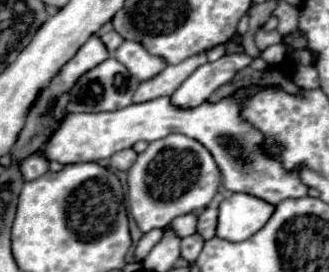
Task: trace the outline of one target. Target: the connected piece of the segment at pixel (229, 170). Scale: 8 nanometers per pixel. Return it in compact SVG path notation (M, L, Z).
M259 87L239 89L237 93L219 103L205 101L195 109L177 109L169 103L169 97L159 97L145 103L133 103L119 111L69 113L63 117L63 123L59 123L59 127L55 129L55 135L51 135L51 139L47 141L47 147L43 147L43 157L47 161L59 161L61 165L101 161L117 151L133 147L137 141L155 141L167 137L169 133L183 133L187 137L197 139L211 151L213 159L221 169L223 185L229 191L249 193L273 205L279 205L283 199L289 197L305 197L307 187L299 181L299 177L295 173L287 173L277 159L267 157L263 153L263 149L259 147L263 139L261 133L255 131L239 115L241 99L245 97L245 93L257 89Z

